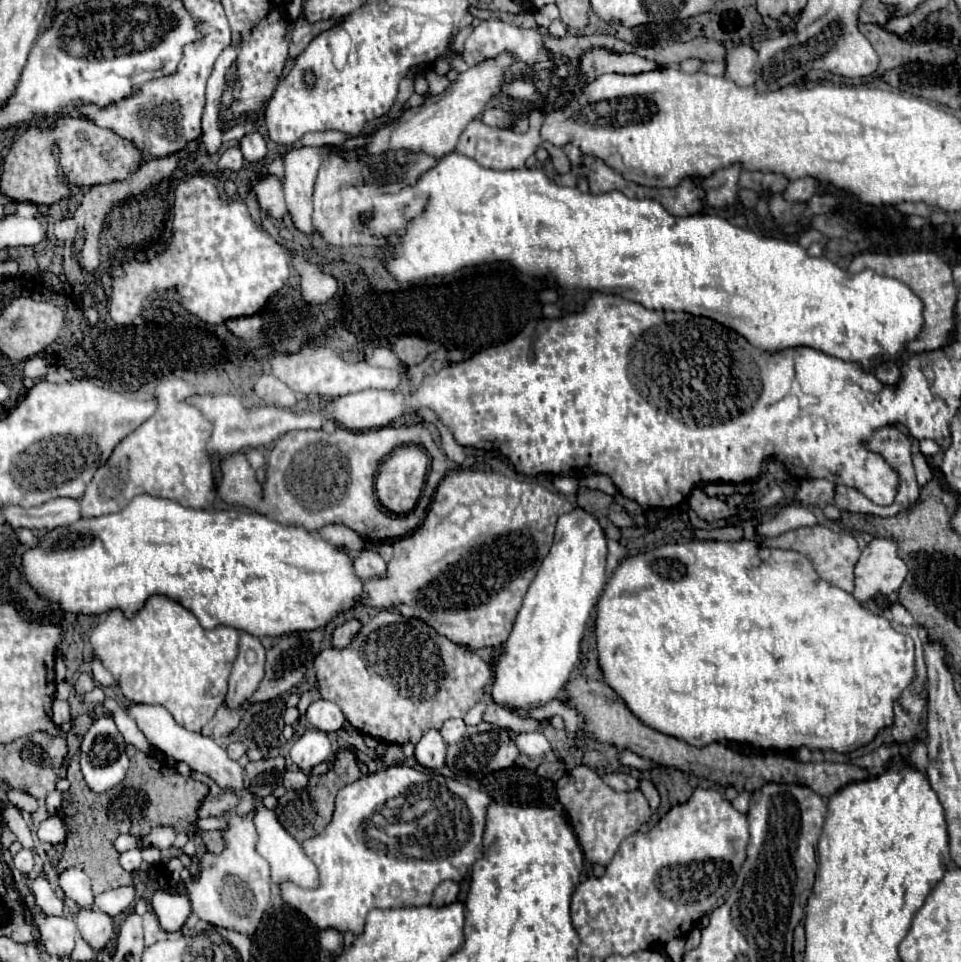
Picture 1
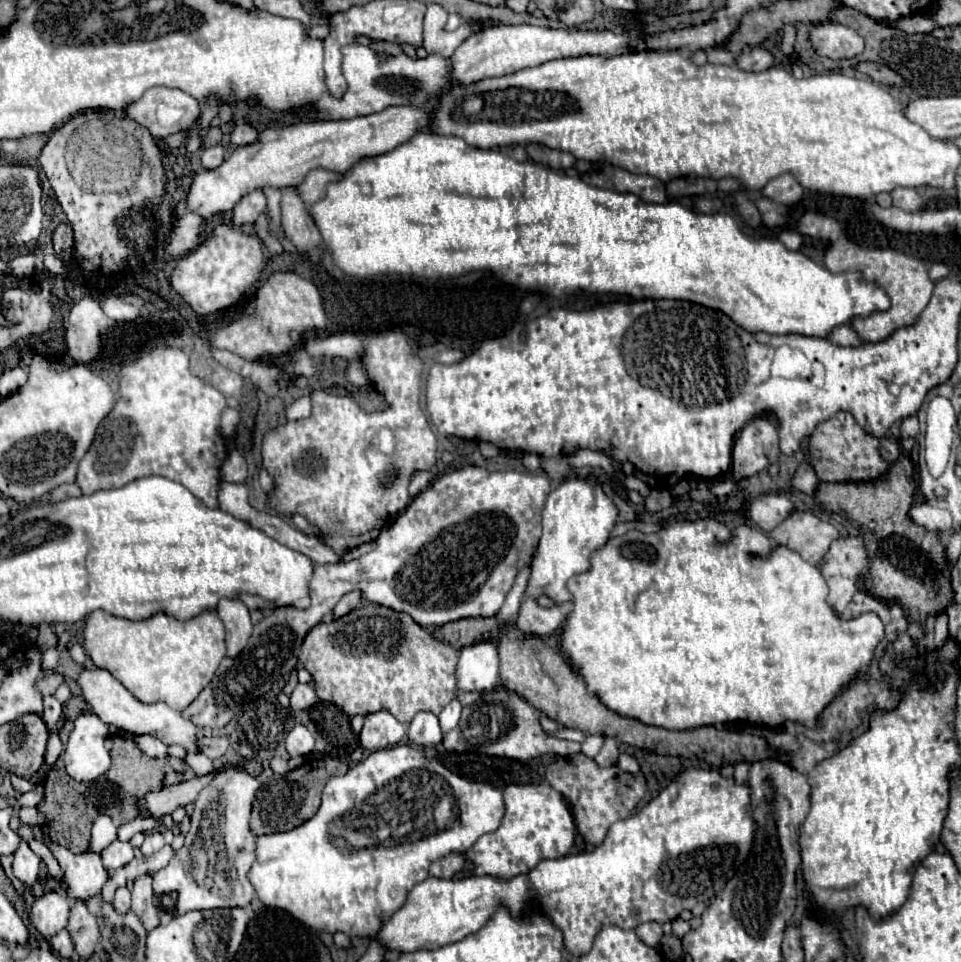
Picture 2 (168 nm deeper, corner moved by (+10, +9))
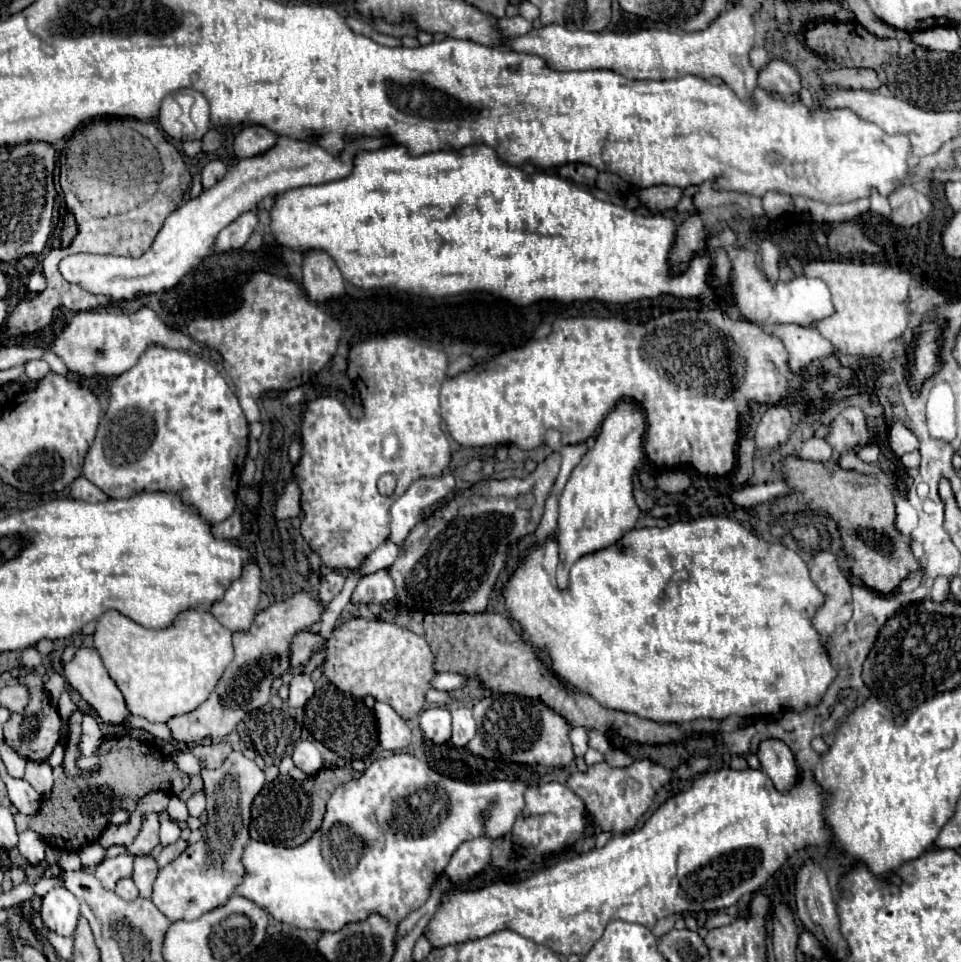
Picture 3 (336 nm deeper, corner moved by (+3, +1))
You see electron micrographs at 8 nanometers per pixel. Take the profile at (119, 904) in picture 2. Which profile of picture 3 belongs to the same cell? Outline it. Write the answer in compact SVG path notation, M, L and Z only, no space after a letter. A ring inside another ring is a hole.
M122 879L122 881L118 881L114 893L120 895L124 901L134 901L134 899L138 897L138 889L136 889L136 885L134 885L132 879Z

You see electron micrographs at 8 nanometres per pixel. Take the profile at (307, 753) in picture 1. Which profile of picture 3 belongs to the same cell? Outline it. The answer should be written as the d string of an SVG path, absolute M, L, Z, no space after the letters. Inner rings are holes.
M303 740L294 745L294 755L292 755L296 767L300 767L306 775L314 775L316 771L322 769L322 755L313 740Z

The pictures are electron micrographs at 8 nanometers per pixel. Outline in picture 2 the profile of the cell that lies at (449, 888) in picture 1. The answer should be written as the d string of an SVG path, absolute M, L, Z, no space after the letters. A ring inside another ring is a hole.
M449 853L449 855L437 859L437 861L431 865L429 875L431 875L431 877L451 879L457 871L461 871L463 865L465 865L465 853Z

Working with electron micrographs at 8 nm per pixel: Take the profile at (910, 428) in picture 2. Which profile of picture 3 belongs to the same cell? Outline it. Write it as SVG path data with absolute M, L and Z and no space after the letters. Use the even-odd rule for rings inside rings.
M896 423L892 427L892 431L890 431L890 447L900 457L900 455L904 455L908 451L918 449L920 447L920 441L918 441L918 437L914 435L912 429L908 429L902 423Z

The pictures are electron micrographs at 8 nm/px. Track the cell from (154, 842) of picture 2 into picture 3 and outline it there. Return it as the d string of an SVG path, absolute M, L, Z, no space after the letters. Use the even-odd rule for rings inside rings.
M162 817L162 825L160 825L160 845L168 847L172 843L176 843L180 837L180 825L168 817Z

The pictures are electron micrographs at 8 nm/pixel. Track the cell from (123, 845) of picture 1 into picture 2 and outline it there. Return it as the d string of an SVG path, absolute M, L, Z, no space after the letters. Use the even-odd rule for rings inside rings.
M99 815L97 821L93 823L93 833L91 833L91 845L89 851L101 853L107 845L111 845L117 839L117 827L113 825L109 815Z

